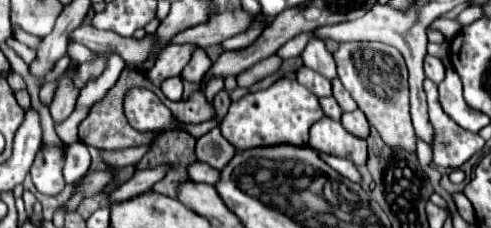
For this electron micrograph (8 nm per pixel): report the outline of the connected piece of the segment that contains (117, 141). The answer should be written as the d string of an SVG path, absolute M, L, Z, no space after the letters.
M123 71L117 85L107 93L107 97L99 103L93 105L93 109L89 111L87 119L79 125L79 139L85 143L85 145L93 145L97 149L103 149L103 151L119 151L119 149L129 149L129 147L139 147L139 145L149 145L153 141L153 137L157 137L159 133L153 131L153 133L147 133L147 131L137 131L129 125L125 113L123 113L123 101L125 101L125 95L129 89L133 87L145 87L149 91L155 91L157 97L161 97L161 91L153 85L149 85L149 81L145 81L145 75L143 73L131 73L131 71Z

